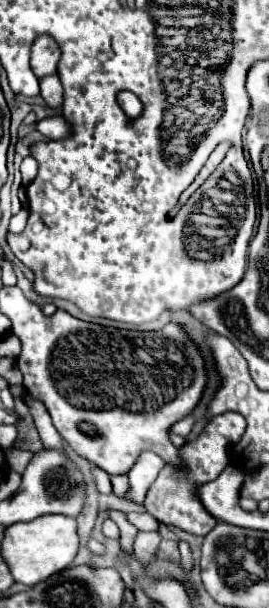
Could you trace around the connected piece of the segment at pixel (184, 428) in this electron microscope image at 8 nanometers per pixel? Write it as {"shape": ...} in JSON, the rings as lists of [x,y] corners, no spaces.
{"shape":[[[184,417],[182,421],[178,421],[174,427],[172,427],[172,431],[170,433],[178,433],[178,435],[182,435],[182,437],[186,437],[190,431],[192,431],[192,425],[194,425],[194,417]]]}

